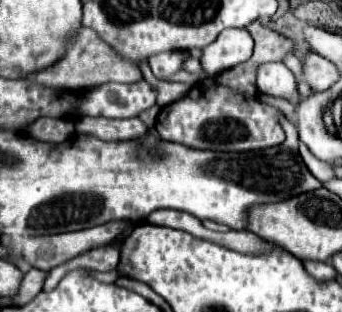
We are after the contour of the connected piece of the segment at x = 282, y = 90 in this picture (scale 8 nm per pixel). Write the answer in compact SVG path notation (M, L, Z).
M268 62L256 70L256 86L264 94L280 96L290 102L298 102L294 74L282 62Z

